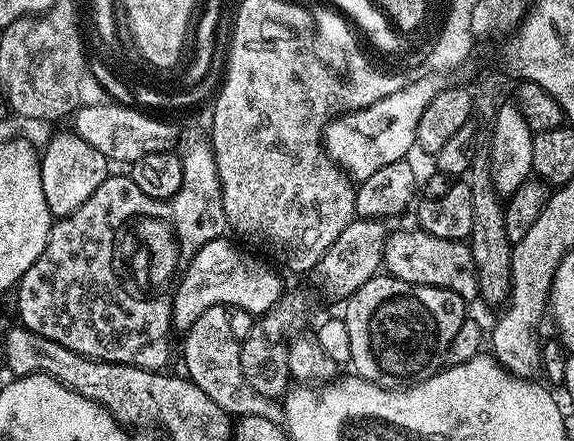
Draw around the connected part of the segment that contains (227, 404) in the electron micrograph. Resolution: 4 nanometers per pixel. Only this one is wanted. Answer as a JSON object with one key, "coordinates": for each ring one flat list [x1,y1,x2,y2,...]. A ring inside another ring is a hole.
{"coordinates":[[224,305,209,306,191,327,186,329,185,334,187,337,183,340,183,360,187,363,186,375,197,387,207,392,209,399,218,408,235,418,257,415,273,421,280,419,280,405,272,397,257,394,253,386,243,383,239,349,241,341,233,338,233,330,229,326,229,311],[210,352,219,352,219,357,215,360,215,388,211,385,211,360,207,357]]}

